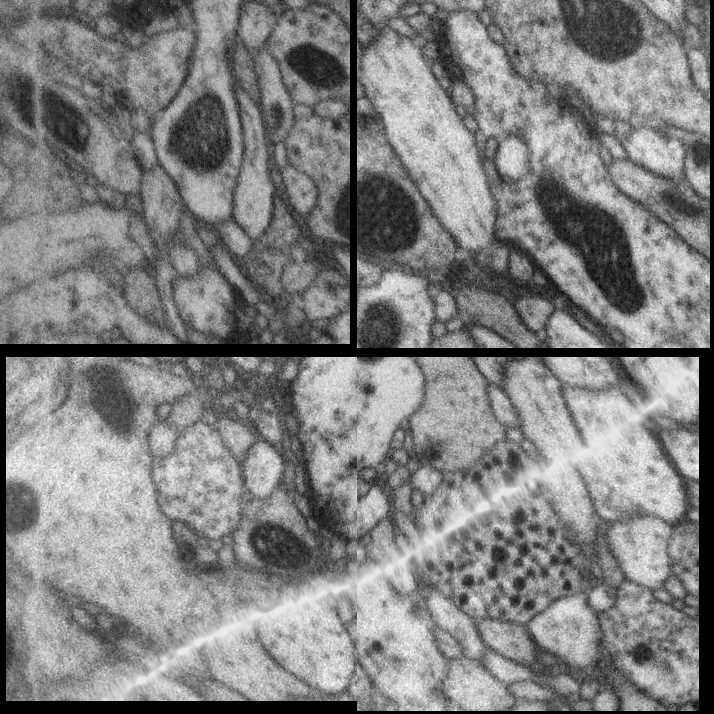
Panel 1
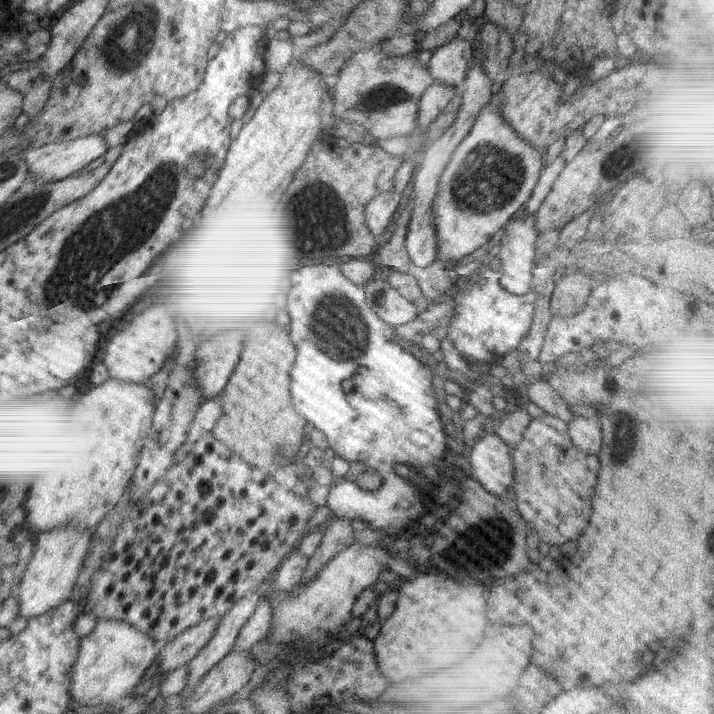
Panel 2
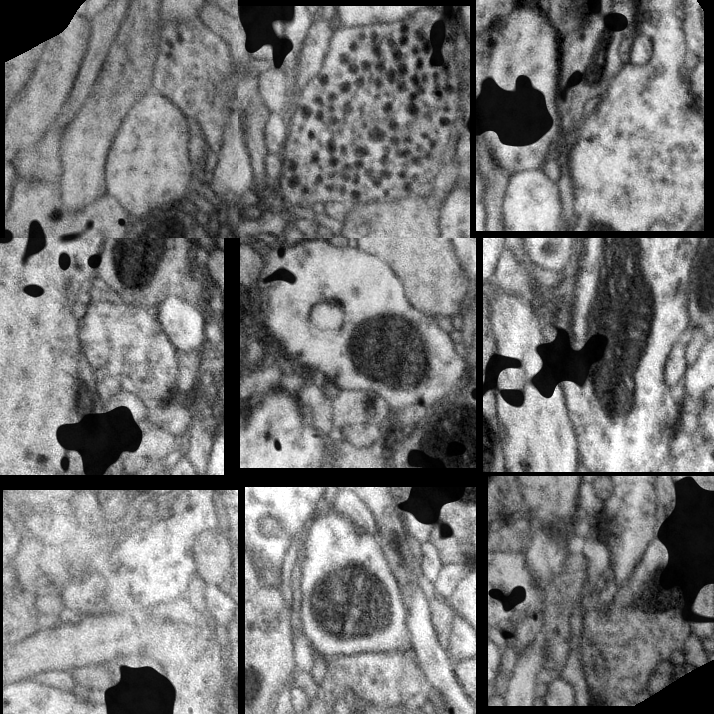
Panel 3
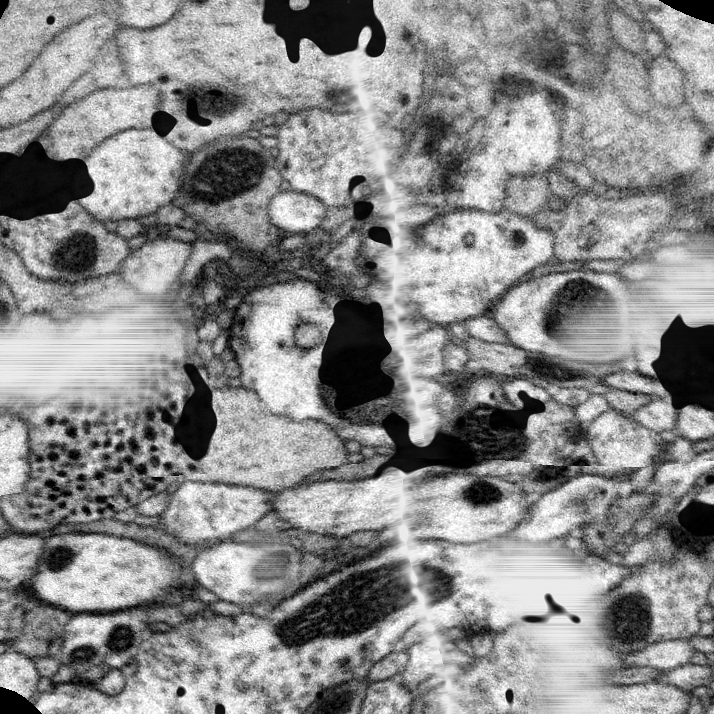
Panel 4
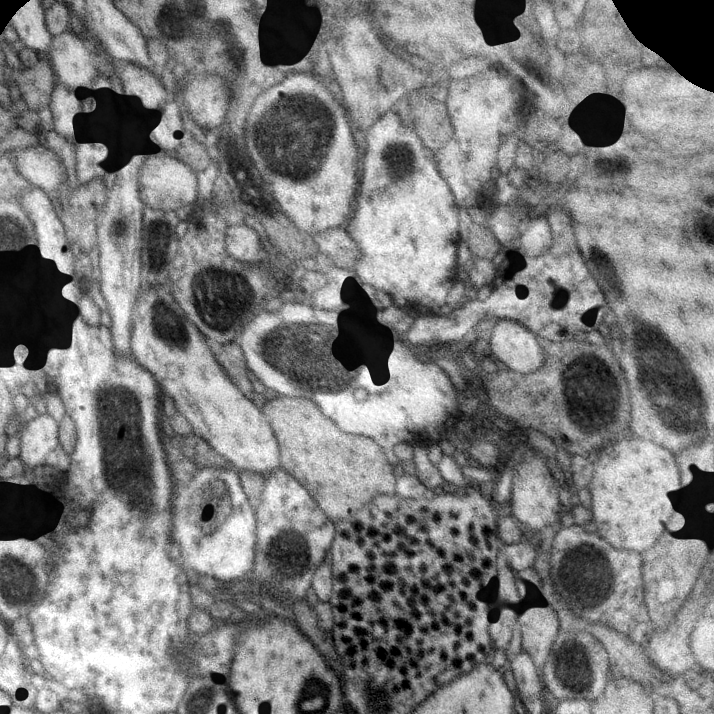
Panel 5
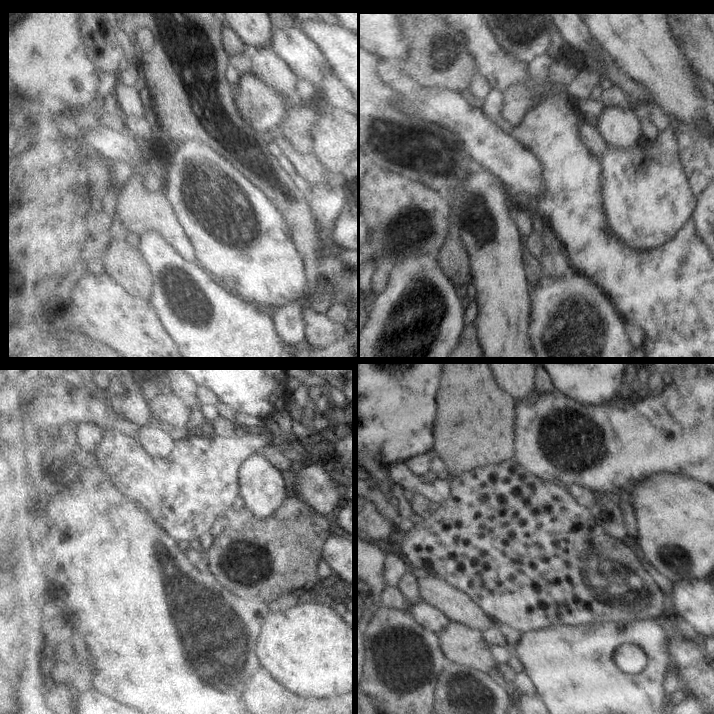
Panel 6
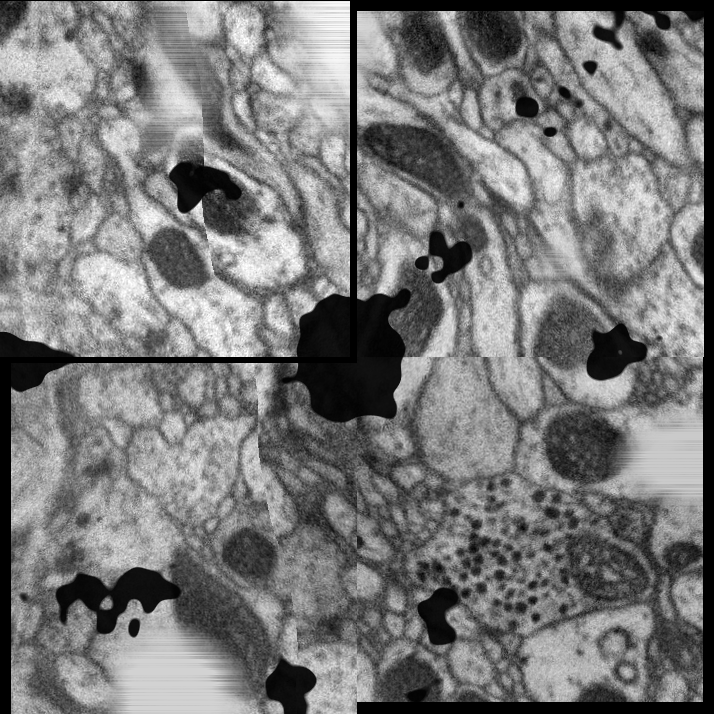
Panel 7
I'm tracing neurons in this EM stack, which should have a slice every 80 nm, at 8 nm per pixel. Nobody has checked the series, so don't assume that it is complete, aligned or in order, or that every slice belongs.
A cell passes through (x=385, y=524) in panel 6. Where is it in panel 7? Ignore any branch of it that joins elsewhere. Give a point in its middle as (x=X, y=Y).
(x=357, y=533)

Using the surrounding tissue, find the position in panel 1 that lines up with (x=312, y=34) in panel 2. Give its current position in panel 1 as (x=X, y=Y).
(x=390, y=10)

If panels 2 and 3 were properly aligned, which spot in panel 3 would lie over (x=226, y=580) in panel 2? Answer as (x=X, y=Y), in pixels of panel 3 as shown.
(x=327, y=101)

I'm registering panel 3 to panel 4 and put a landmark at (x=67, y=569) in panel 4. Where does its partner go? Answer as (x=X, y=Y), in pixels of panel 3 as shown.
(x=509, y=39)

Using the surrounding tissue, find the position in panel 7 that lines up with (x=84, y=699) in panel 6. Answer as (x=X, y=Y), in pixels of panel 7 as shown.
(x=67, y=664)

